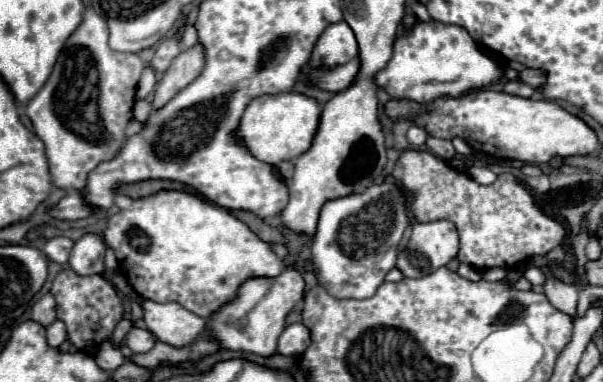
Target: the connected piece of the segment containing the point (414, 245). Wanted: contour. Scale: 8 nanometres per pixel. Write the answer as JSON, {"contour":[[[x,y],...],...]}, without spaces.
{"contour":[[[452,221],[414,223],[408,249],[398,253],[396,267],[404,277],[426,277],[448,265],[458,249],[458,231]]]}

